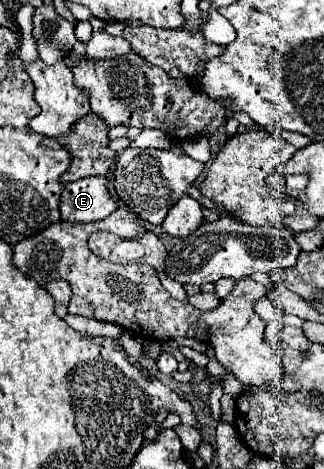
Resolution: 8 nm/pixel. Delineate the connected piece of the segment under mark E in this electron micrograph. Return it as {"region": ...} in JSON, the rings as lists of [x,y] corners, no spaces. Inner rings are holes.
{"region":[[[86,177],[72,183],[66,183],[60,193],[60,217],[64,223],[94,223],[106,219],[112,211],[116,211],[116,203],[112,201],[106,189],[106,177]]]}

